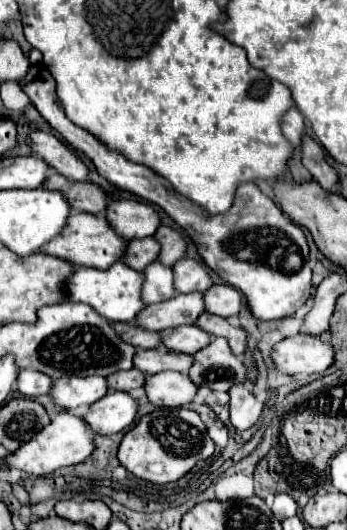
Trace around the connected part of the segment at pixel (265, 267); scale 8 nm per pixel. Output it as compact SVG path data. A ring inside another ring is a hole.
M31 65L27 75L21 79L21 89L29 95L31 103L43 115L43 119L55 129L77 153L89 157L99 175L119 189L131 191L151 203L163 207L195 241L199 255L203 261L221 275L229 285L237 287L251 305L251 311L257 319L283 319L301 309L311 297L311 267L309 267L309 245L305 233L299 225L295 225L289 217L281 213L281 209L259 191L253 183L241 183L235 193L233 207L225 215L207 215L199 205L189 201L145 165L129 161L123 153L109 149L105 143L91 135L89 131L75 125L65 117L63 109L55 101L55 81L43 65ZM163 179L163 185L161 185Z

